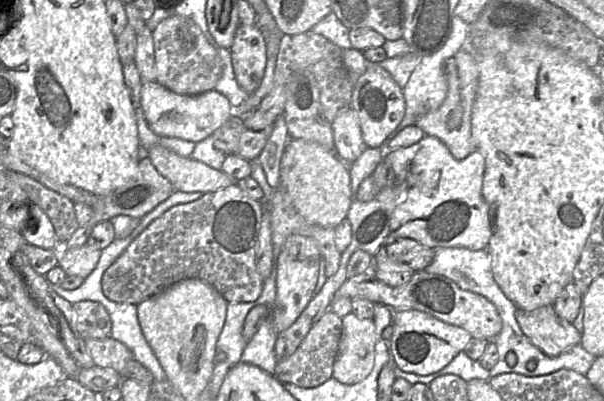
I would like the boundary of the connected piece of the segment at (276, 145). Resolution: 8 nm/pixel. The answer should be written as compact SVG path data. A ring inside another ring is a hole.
M279 115L277 116L276 120L273 123L273 131L265 147L263 148L258 158L255 160L252 160L252 161L257 161L261 165L268 184L274 190L278 189L280 186L280 162L281 162L281 158L285 150L286 144L288 143L289 140L290 140L290 136L288 134L284 115Z

